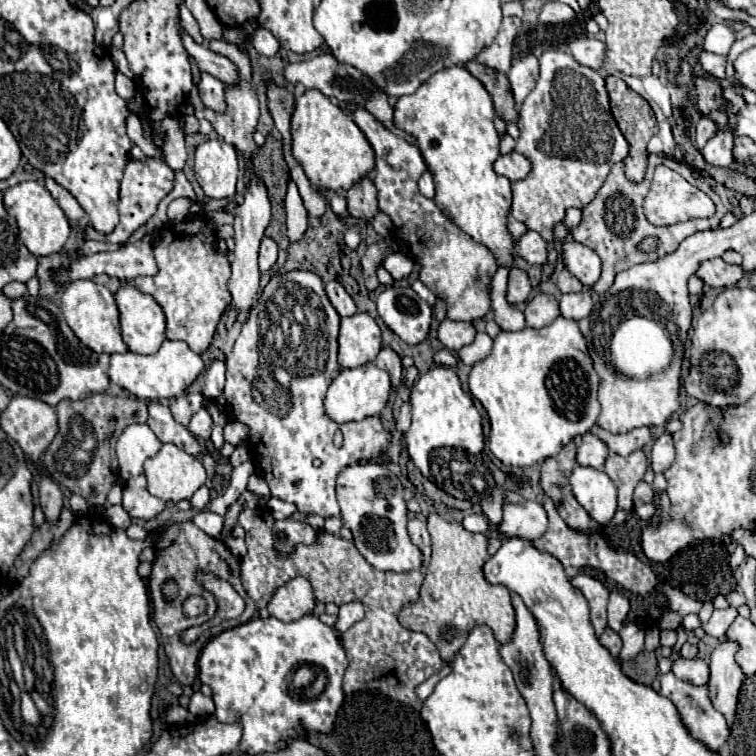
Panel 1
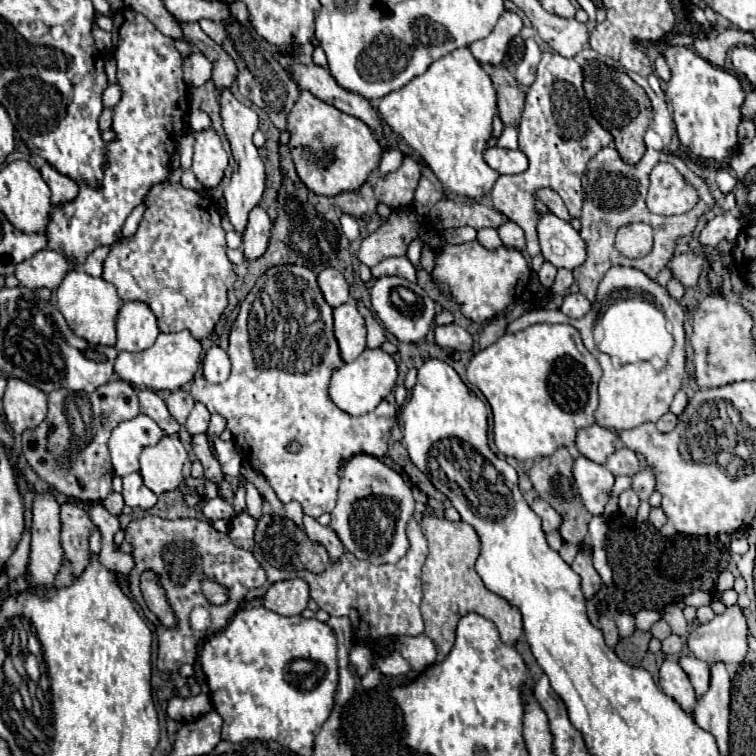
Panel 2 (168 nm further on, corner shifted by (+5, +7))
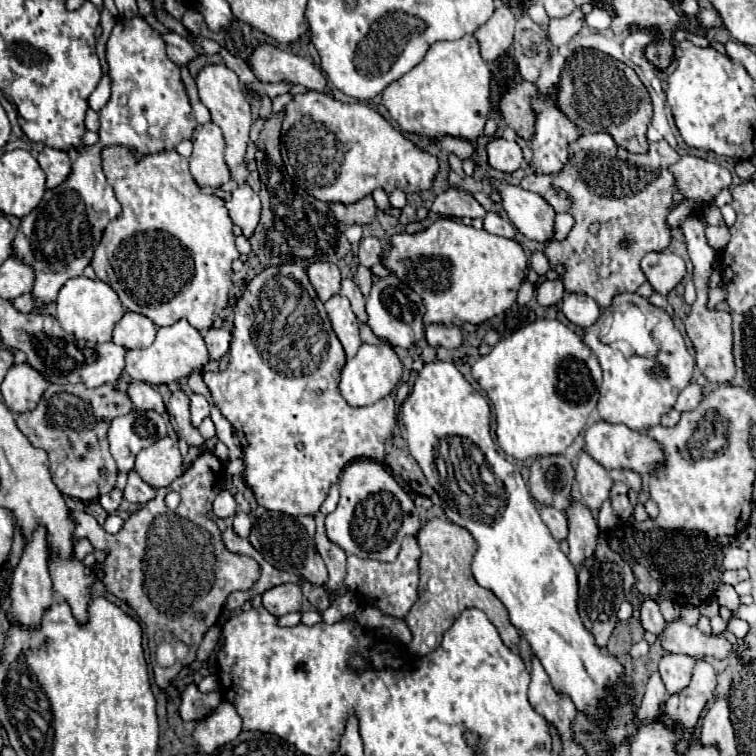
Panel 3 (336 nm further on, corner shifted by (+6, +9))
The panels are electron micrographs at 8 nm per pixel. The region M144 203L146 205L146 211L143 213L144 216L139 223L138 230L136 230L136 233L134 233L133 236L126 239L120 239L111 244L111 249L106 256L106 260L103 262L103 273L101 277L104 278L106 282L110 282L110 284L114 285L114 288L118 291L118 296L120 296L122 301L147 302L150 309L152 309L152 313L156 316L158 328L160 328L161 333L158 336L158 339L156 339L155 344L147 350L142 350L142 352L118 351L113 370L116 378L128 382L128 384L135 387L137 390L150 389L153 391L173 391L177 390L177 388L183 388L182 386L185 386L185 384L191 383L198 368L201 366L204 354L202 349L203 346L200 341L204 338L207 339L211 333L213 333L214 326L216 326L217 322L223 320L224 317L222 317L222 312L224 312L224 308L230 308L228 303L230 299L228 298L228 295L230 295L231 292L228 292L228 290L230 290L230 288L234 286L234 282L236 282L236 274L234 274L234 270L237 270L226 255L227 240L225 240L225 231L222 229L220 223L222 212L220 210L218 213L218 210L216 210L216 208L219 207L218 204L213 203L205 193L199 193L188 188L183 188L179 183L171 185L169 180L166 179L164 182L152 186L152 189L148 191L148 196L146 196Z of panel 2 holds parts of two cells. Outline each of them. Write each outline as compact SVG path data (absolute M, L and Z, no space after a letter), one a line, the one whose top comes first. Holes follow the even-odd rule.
M168 179L152 186L152 189L148 191L148 196L146 196L144 203L146 205L146 211L143 213L144 216L139 223L138 230L136 230L136 233L134 233L133 236L126 239L120 239L111 244L111 249L106 256L106 260L103 262L103 273L101 277L104 278L106 282L110 282L110 284L114 285L114 288L118 291L118 296L120 296L122 301L147 302L150 309L152 309L152 313L156 316L158 328L160 328L161 333L189 330L195 340L201 341L204 338L207 339L211 333L213 333L214 326L216 326L217 322L223 320L224 317L222 317L222 312L224 312L224 308L230 308L228 303L230 299L228 298L228 295L230 295L231 292L228 292L228 290L230 290L230 288L234 286L234 282L236 282L234 270L237 270L226 255L227 240L225 240L225 231L222 229L220 223L222 212L220 210L218 213L218 210L216 210L216 208L219 207L218 204L213 203L205 193L199 193L188 188L183 188L179 183L171 185Z
M189 330L160 333L155 344L142 352L118 351L113 365L114 376L128 382L135 389L173 391L191 383L201 366L203 346L195 340Z

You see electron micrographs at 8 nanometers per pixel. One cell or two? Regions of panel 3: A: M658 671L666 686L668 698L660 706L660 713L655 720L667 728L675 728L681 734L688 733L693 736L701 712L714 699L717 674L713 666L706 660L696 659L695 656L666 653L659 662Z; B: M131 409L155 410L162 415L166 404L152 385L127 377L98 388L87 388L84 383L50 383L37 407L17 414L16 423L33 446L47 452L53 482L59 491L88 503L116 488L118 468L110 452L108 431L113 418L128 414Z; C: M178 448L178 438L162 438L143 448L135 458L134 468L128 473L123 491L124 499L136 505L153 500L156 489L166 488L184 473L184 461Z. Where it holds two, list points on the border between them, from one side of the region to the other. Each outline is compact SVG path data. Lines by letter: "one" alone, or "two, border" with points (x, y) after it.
A: two, border (696, 659), (691, 677), (686, 686), (668, 695)
B: two, border (130, 380), (126, 388), (126, 394), (133, 408)
C: two, border (132, 469), (144, 480), (156, 488)

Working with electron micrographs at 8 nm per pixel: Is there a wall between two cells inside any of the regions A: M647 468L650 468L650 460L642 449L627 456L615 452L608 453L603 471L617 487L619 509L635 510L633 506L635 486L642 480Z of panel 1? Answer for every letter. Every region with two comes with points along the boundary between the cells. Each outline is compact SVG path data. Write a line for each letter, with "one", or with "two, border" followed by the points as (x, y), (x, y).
A: one

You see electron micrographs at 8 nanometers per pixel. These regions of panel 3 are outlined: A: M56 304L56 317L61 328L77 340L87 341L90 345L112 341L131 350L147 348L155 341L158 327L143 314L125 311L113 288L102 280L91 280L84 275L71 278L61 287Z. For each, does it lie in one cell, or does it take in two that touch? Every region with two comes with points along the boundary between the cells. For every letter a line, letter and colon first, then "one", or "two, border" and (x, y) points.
A: two, border (126, 311), (112, 329), (112, 340)

